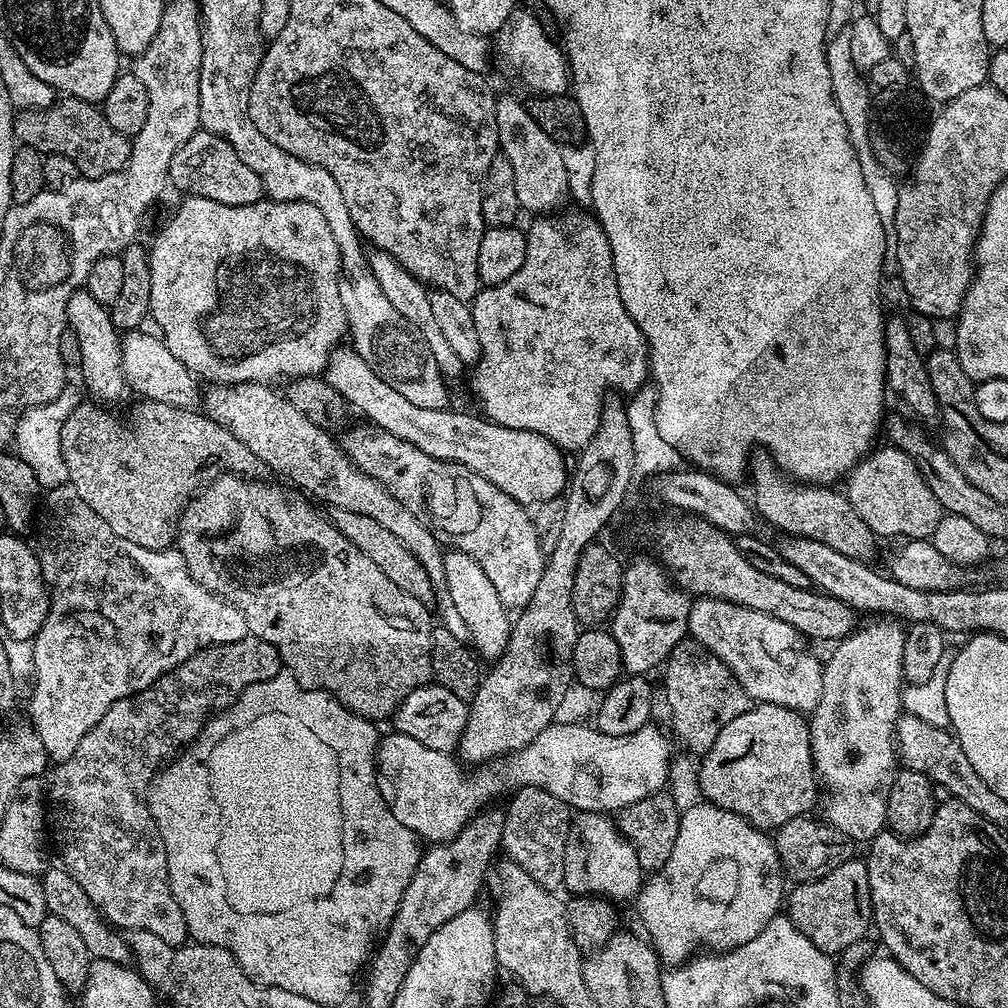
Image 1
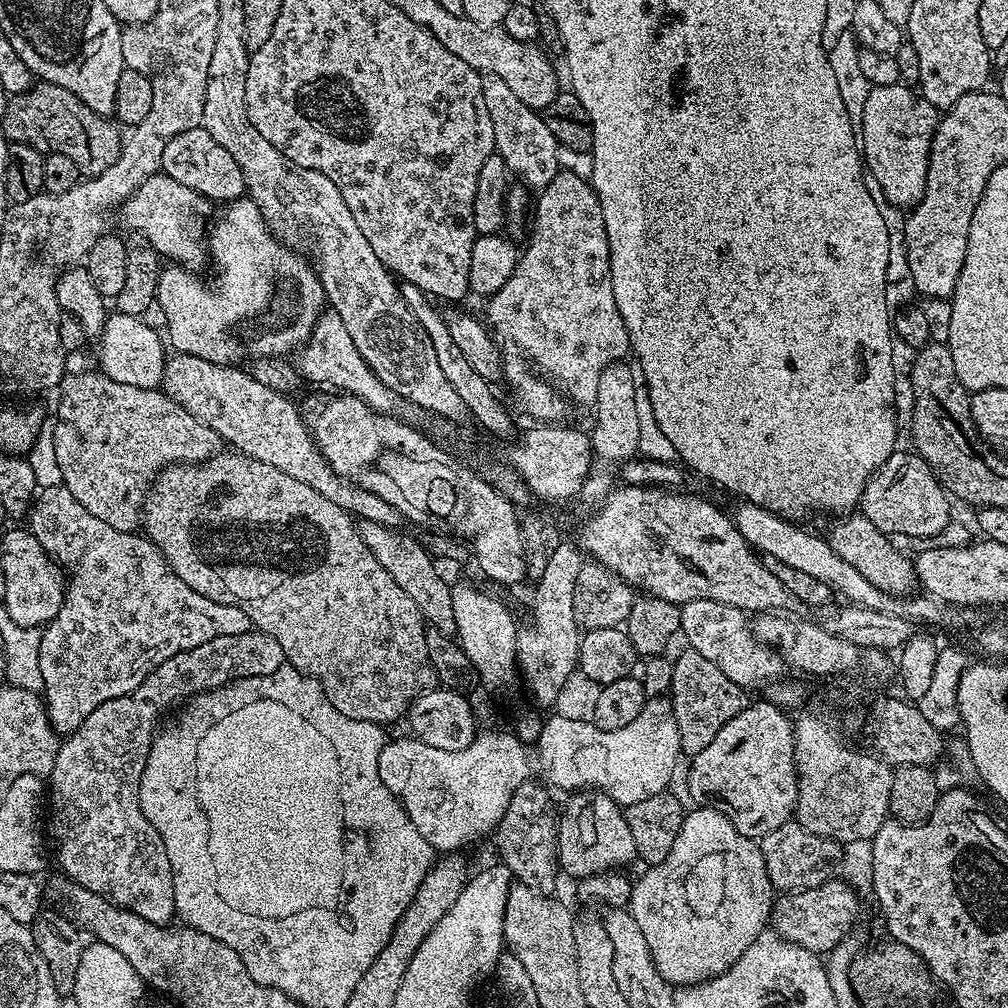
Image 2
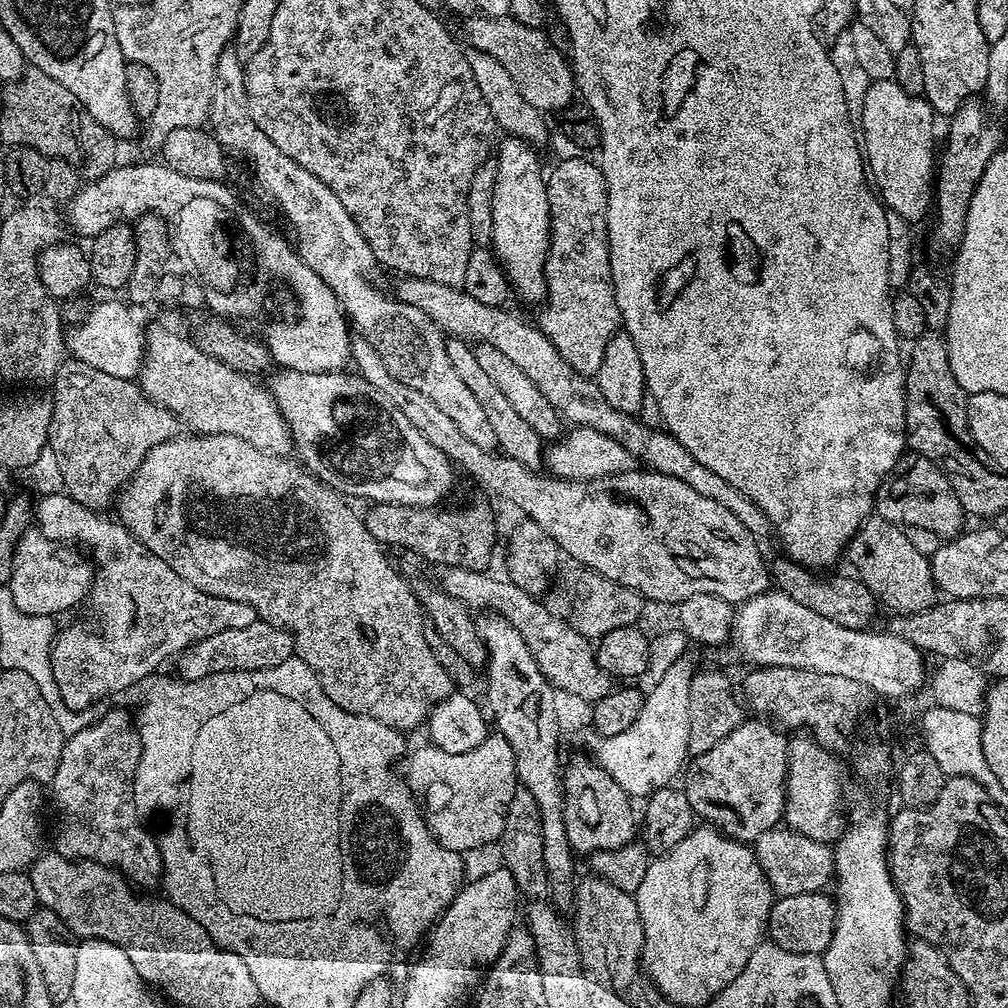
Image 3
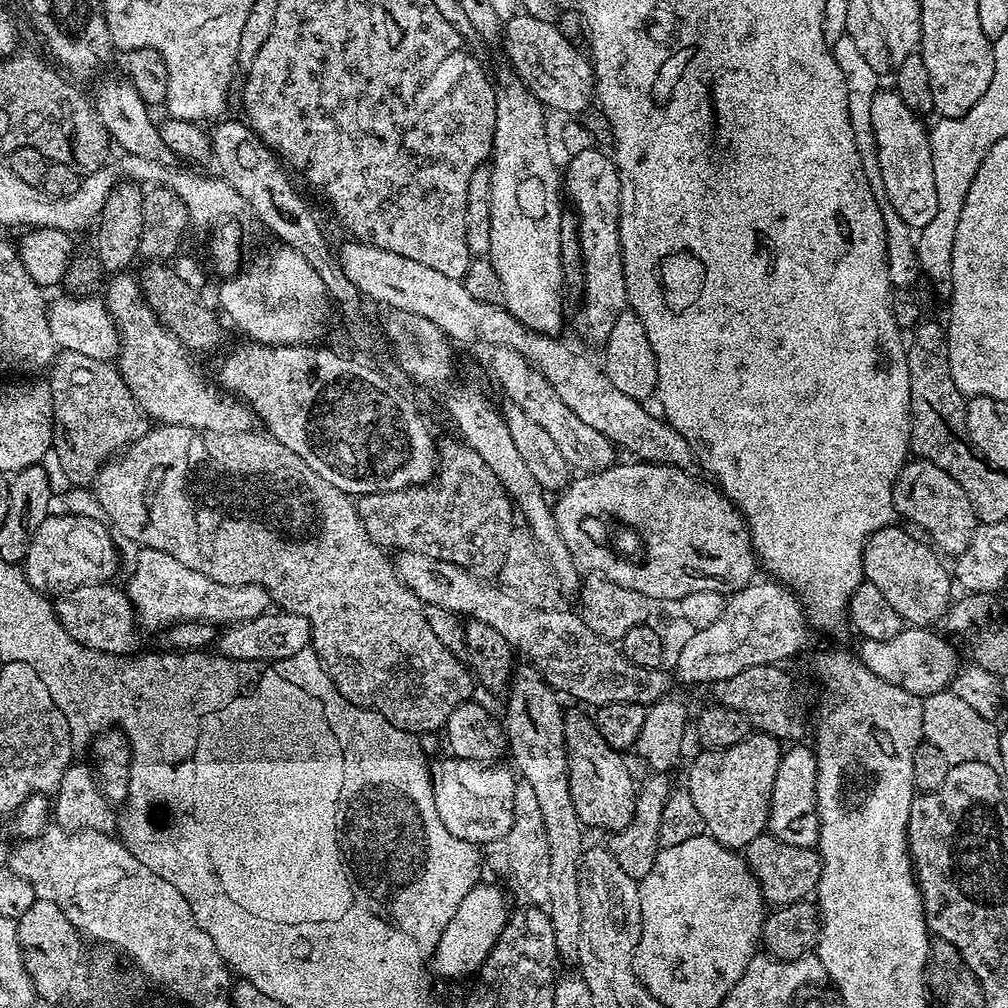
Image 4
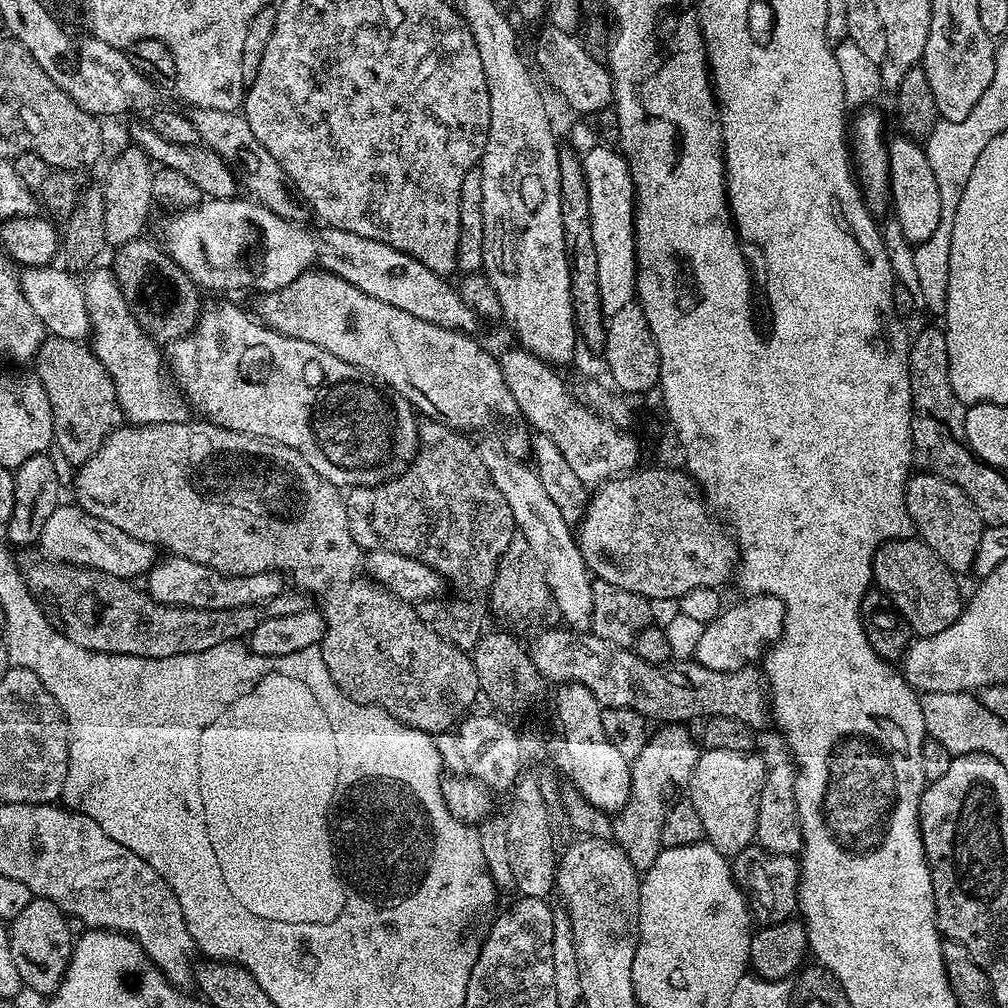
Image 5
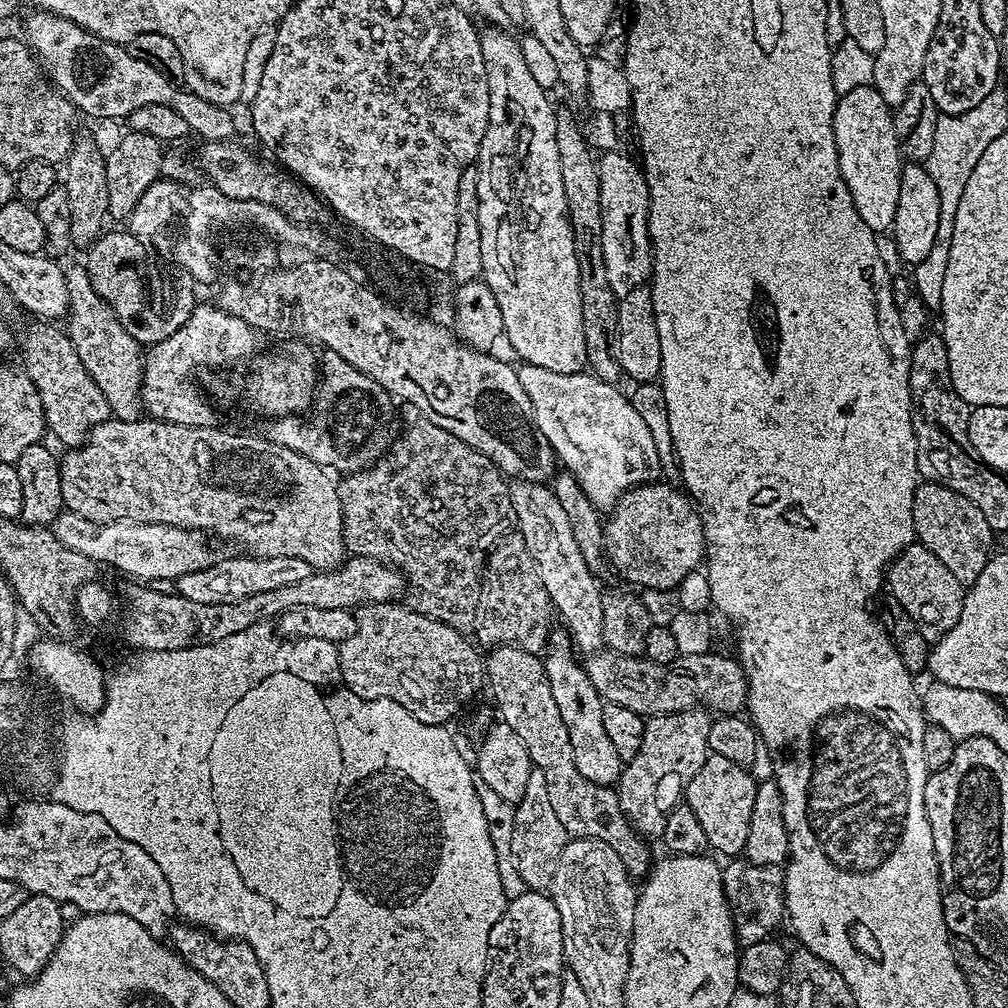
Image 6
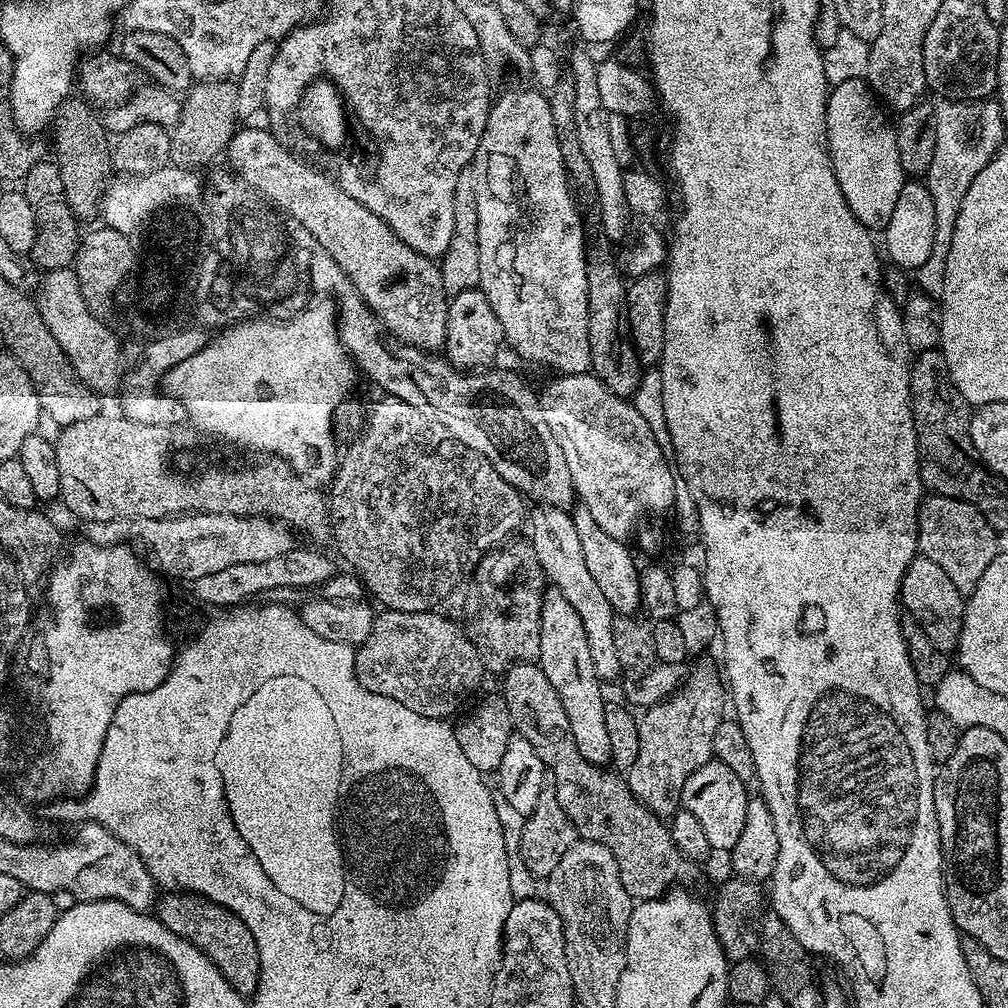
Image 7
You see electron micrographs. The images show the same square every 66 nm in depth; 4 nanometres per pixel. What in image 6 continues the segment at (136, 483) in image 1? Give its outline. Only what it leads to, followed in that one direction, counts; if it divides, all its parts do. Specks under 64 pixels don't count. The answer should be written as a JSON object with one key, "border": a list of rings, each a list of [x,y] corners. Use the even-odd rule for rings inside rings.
{"border":[[[41,319],[32,323],[36,324],[25,330],[24,341],[20,344],[20,356],[24,359],[22,367],[37,387],[47,431],[53,432],[65,444],[65,449],[79,448],[94,426],[110,418],[106,394],[102,394],[102,390],[98,390],[98,382],[86,374],[86,366],[82,366],[82,358],[78,358],[72,340],[63,327]]]}

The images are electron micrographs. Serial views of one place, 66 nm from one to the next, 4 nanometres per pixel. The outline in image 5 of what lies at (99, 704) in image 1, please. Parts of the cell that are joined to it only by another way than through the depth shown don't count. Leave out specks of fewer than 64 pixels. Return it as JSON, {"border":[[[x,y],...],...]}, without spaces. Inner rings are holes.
{"border":[[[181,556],[161,559],[153,564],[152,571],[147,573],[146,591],[159,604],[173,604],[184,608],[205,608],[206,610],[226,610],[238,606],[262,604],[285,591],[286,580],[279,572],[263,572],[249,576],[226,576],[210,566],[190,562]]]}

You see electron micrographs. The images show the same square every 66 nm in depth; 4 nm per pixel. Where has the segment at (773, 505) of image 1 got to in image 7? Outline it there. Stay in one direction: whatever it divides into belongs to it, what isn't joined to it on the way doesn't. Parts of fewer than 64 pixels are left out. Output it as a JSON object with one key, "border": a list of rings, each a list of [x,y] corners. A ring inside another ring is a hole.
{"border":[[[917,555],[904,575],[900,600],[905,611],[917,619],[936,649],[947,654],[955,651],[960,641],[966,600],[954,586],[954,582],[944,573],[942,566],[936,565],[925,556]]]}

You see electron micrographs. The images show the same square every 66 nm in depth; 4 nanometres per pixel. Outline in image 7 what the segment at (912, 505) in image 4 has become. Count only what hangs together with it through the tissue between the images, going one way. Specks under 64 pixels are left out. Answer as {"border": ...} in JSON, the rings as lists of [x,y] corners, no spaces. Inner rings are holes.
{"border":[[[932,494],[920,505],[918,530],[919,555],[942,566],[963,597],[971,596],[982,574],[986,574],[986,566],[994,562],[998,551],[998,533],[990,526],[988,519],[977,508],[970,506],[970,502]]]}

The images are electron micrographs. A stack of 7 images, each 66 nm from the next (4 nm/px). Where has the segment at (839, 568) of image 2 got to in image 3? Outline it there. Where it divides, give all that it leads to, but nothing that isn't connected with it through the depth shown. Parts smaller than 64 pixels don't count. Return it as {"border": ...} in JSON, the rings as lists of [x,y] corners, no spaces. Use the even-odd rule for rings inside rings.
{"border":[[[405,275],[397,280],[400,280],[394,289],[397,300],[418,306],[418,310],[425,312],[449,337],[489,344],[502,350],[502,354],[506,354],[506,358],[510,358],[510,362],[514,362],[514,366],[518,366],[518,370],[522,370],[522,374],[526,374],[526,378],[530,378],[530,382],[542,390],[550,406],[554,406],[567,423],[569,420],[569,425],[593,428],[614,438],[626,446],[626,450],[630,450],[630,454],[634,454],[645,469],[682,478],[682,482],[686,482],[686,486],[694,486],[698,494],[726,506],[726,510],[730,510],[730,514],[734,514],[734,518],[738,518],[738,522],[742,522],[750,534],[757,538],[769,535],[770,525],[766,514],[762,514],[759,506],[750,502],[742,490],[734,490],[726,478],[702,466],[702,462],[698,462],[698,458],[694,458],[694,454],[690,454],[690,450],[686,450],[686,446],[682,446],[682,442],[678,442],[678,438],[671,436],[663,427],[647,428],[642,421],[636,420],[640,418],[635,415],[612,408],[610,402],[606,402],[599,383],[572,366],[535,323],[527,324],[522,317],[507,312],[507,307],[495,308],[486,302],[478,302],[478,298],[466,294],[463,287],[451,288],[442,282],[430,282],[417,276]]]}

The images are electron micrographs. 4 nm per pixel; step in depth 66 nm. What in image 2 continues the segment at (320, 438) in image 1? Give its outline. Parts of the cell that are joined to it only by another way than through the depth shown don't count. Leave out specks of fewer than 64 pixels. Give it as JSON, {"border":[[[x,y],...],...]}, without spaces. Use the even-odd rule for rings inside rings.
{"border":[[[187,354],[173,357],[164,365],[163,391],[174,402],[190,410],[198,422],[210,426],[225,445],[258,462],[266,462],[266,466],[274,466],[274,470],[290,474],[290,478],[298,478],[298,482],[306,482],[306,486],[318,490],[318,494],[330,498],[334,506],[342,506],[342,510],[351,512],[353,517],[389,526],[401,523],[400,513],[390,506],[390,502],[382,502],[378,494],[348,483],[333,470],[316,449],[301,409],[297,405],[295,408],[285,393],[262,386],[262,382],[252,377],[251,371],[240,366],[206,362],[206,358]]]}

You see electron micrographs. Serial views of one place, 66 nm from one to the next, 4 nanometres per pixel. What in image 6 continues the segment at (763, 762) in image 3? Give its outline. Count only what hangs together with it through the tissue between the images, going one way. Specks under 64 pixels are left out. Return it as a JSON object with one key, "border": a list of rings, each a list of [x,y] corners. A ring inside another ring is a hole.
{"border":[[[709,755],[702,768],[690,779],[686,791],[686,802],[706,833],[709,849],[713,853],[721,852],[724,858],[739,857],[750,835],[750,814],[754,814],[758,780],[748,772],[751,771],[745,765],[730,762],[730,758]]]}

